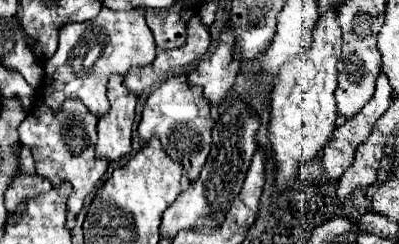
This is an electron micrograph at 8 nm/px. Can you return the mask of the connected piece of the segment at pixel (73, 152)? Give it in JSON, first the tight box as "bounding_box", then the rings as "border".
{"bounding_box":[19,93,109,215],"border":[[[41,93],[35,95],[33,107],[29,109],[27,121],[19,127],[21,145],[25,145],[35,161],[35,171],[47,177],[53,185],[61,185],[63,181],[71,181],[73,193],[67,201],[67,209],[77,215],[83,207],[83,201],[89,193],[95,191],[95,185],[101,183],[109,161],[95,155],[97,143],[97,117],[77,99],[65,101],[61,111],[51,111]]]}

